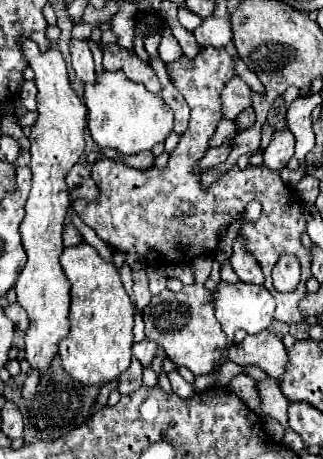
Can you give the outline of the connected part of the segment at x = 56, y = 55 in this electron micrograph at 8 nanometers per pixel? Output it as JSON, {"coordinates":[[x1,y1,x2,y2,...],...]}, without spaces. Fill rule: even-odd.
{"coordinates":[[19,38,23,56,29,62,29,68,35,74,37,86,37,122,31,128,31,192,25,202,25,218,21,222,23,248,27,252,27,264,23,266,17,282,17,302,25,308,29,316,29,328,25,330,25,358,33,370,43,378,45,368,51,366,51,360,57,356,57,344,69,332,69,280,59,264,63,252,63,222,69,208,69,190,65,176,73,164,81,158,85,150,85,128,87,128,87,108,75,94,69,82,65,60,61,52,51,46,41,52,33,40]]}

